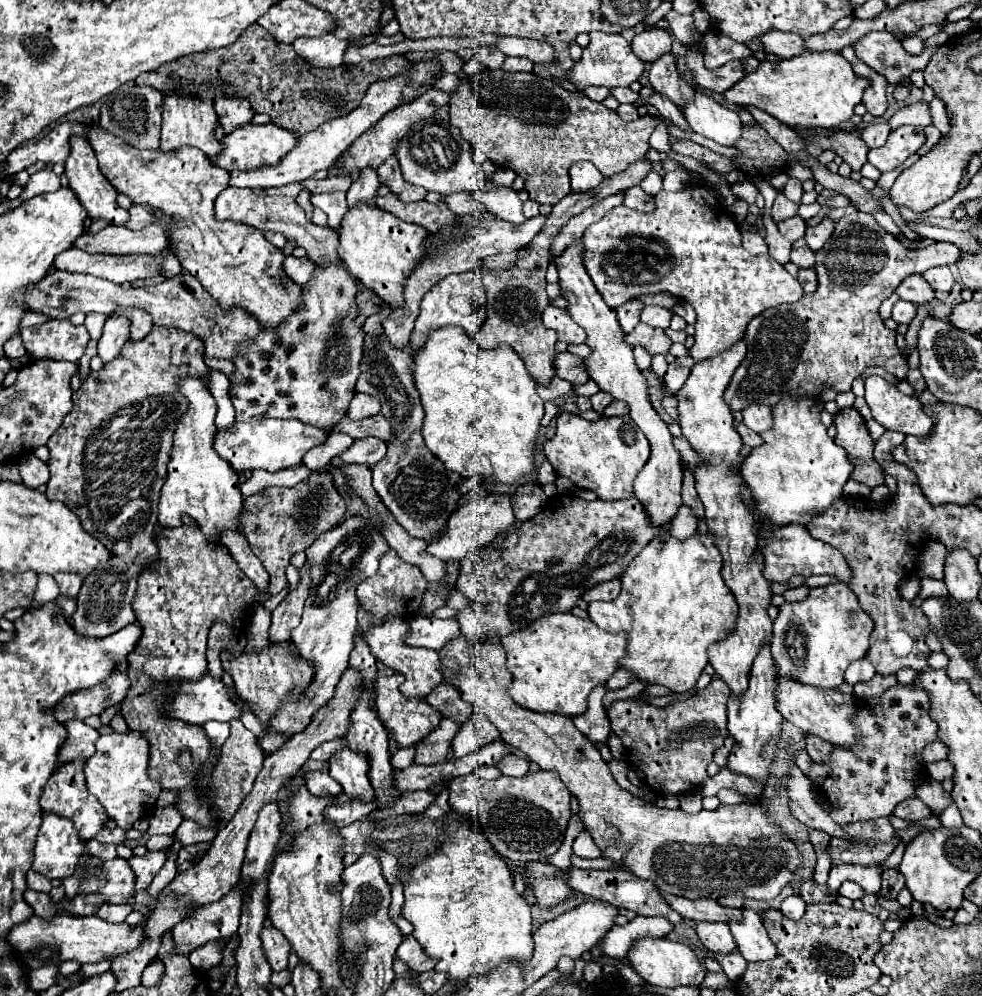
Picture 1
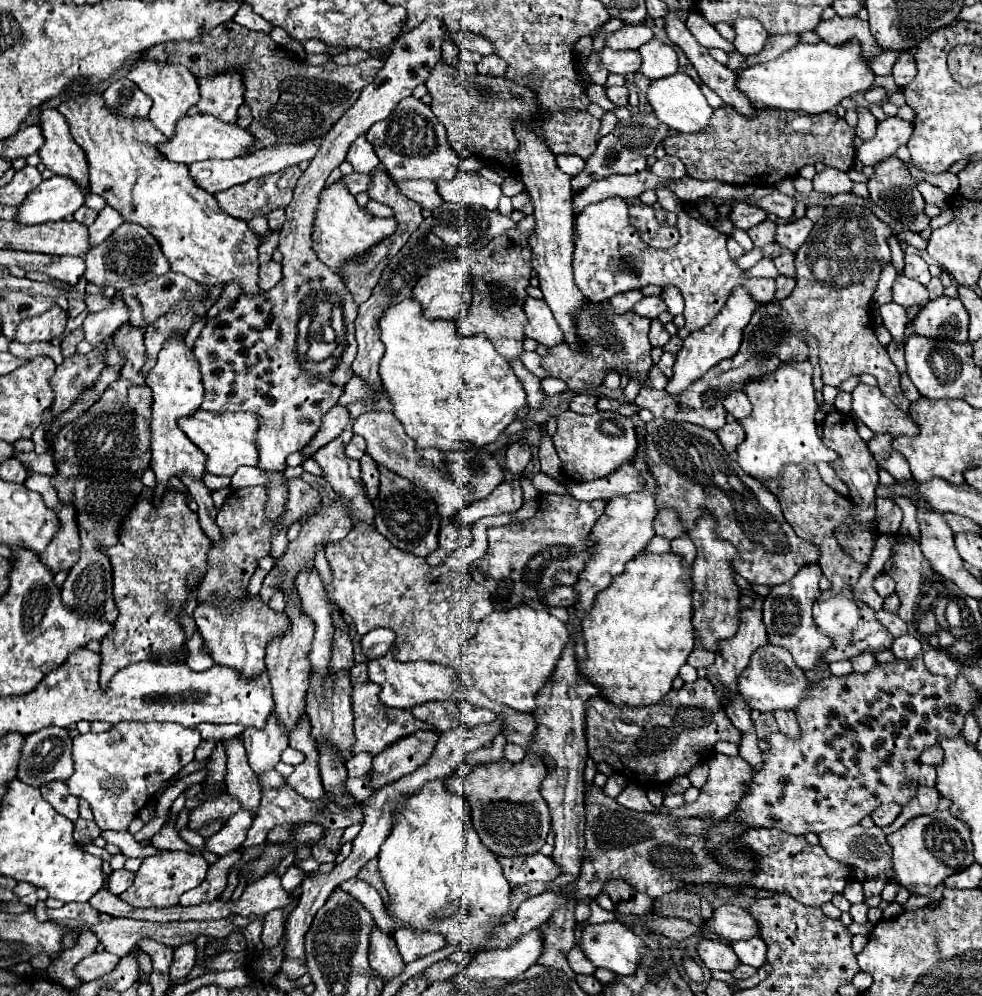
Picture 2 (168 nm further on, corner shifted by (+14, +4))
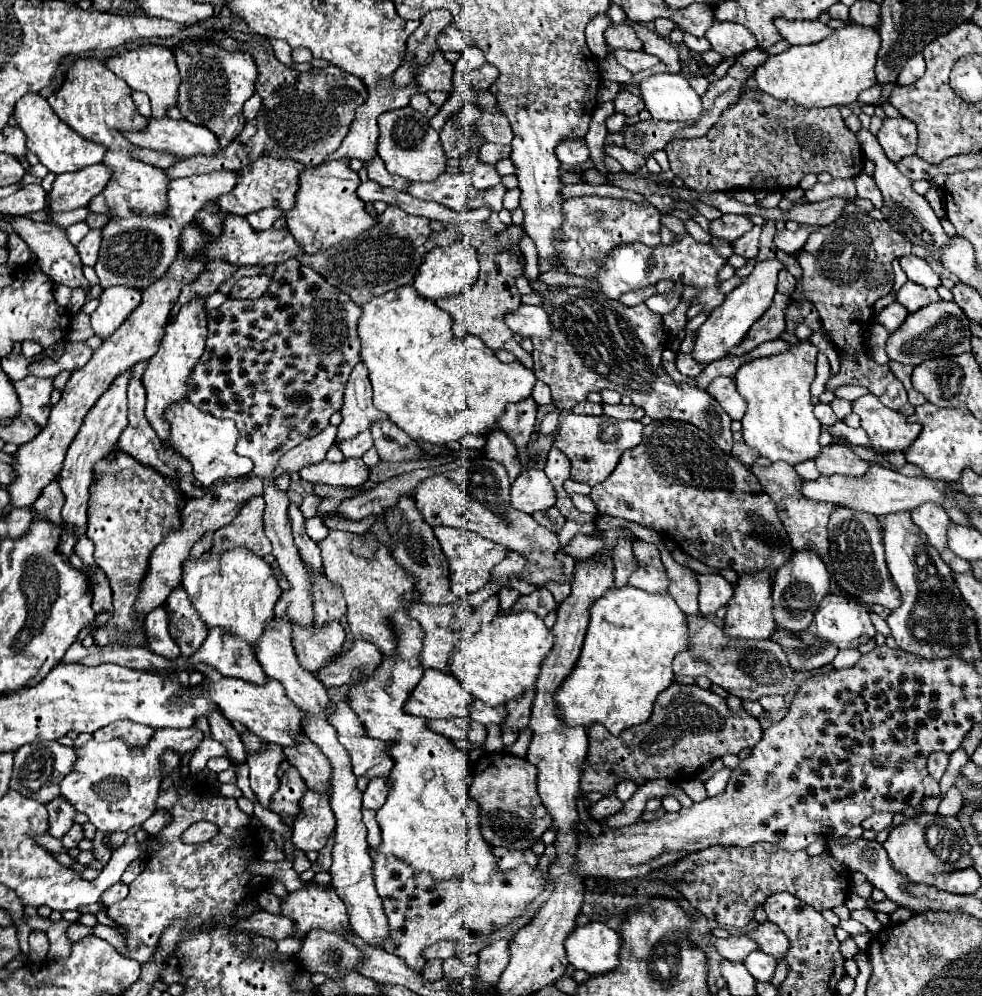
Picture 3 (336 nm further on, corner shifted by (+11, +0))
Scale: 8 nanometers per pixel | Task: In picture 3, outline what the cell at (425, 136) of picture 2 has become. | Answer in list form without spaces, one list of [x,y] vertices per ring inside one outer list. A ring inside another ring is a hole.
[[[411,105],[387,111],[379,117],[379,147],[377,153],[385,167],[393,175],[401,175],[409,181],[435,181],[447,169],[447,157],[439,141],[439,133],[431,127],[429,119],[415,111]]]

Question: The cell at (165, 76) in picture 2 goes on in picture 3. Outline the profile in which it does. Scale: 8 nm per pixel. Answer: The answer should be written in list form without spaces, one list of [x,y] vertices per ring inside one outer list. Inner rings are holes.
[[[145,45],[145,47],[139,47],[135,51],[127,51],[123,55],[107,59],[107,67],[117,77],[121,77],[133,91],[137,89],[137,91],[143,91],[149,95],[151,107],[153,107],[153,119],[167,117],[167,109],[171,105],[177,105],[181,77],[179,77],[179,69],[177,69],[175,55],[171,49],[159,47],[159,45]]]

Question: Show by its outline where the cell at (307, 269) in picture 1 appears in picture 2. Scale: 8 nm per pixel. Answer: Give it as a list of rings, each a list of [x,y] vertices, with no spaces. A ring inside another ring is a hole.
[[[268,261],[264,265],[260,265],[260,279],[258,279],[258,287],[260,291],[268,291],[272,289],[278,281],[280,281],[280,263]]]

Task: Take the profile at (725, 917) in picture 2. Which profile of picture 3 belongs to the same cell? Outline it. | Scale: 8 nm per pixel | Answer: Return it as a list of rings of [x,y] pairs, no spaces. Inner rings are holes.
[[[765,921],[761,925],[757,925],[755,929],[747,929],[745,931],[747,937],[751,937],[761,951],[765,951],[767,955],[773,955],[777,959],[783,957],[783,953],[787,951],[787,937],[785,933],[771,921]]]

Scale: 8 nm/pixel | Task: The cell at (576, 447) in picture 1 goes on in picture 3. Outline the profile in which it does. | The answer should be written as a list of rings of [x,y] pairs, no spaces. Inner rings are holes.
[[[569,413],[563,417],[559,425],[553,447],[557,447],[569,457],[573,479],[593,487],[605,481],[613,473],[625,449],[633,449],[641,443],[641,433],[643,433],[643,423],[639,421],[623,421],[607,415],[589,417],[589,415]]]

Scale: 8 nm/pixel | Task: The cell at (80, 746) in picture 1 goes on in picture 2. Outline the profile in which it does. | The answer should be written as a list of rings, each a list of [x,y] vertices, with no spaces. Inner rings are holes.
[[[40,729],[40,733],[30,733],[24,737],[24,745],[20,751],[18,773],[16,777],[32,787],[42,787],[52,781],[66,781],[74,773],[72,763],[72,739],[66,729]]]

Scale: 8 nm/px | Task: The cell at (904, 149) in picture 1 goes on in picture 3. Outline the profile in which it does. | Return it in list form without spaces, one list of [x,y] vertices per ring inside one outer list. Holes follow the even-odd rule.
[[[899,117],[899,119],[885,119],[883,127],[877,133],[877,139],[885,151],[885,155],[897,163],[901,157],[913,155],[917,147],[917,129],[915,123]]]

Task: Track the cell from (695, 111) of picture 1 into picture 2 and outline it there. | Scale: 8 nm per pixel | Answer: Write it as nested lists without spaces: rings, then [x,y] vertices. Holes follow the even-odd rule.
[[[674,73],[670,77],[652,81],[650,87],[648,87],[646,97],[648,97],[648,103],[652,105],[656,117],[662,123],[666,123],[668,127],[672,127],[680,133],[698,133],[698,131],[702,131],[708,125],[708,121],[714,113],[714,109],[706,101],[706,97],[702,95],[700,87],[686,73]]]

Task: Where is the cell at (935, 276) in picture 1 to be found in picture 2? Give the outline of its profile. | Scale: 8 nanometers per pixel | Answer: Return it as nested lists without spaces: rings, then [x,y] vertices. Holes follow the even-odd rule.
[[[906,255],[906,265],[904,265],[904,275],[910,277],[910,279],[916,279],[918,283],[922,285],[928,285],[930,281],[930,271],[928,271],[928,265],[922,257],[918,255]]]

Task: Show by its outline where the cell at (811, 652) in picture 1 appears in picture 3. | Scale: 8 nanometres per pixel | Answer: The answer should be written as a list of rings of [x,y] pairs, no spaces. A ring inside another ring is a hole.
[[[797,551],[787,561],[787,565],[783,565],[777,571],[777,577],[773,583],[775,625],[785,629],[785,631],[791,631],[791,633],[801,633],[803,629],[807,629],[813,621],[817,605],[829,593],[829,583],[831,583],[831,575],[829,575],[825,563],[821,561],[821,557],[817,553],[811,553],[811,551]]]

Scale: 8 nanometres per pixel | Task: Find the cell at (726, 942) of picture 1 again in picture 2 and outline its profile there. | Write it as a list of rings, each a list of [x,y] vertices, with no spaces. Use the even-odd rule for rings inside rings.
[[[708,939],[700,941],[698,955],[710,971],[728,971],[728,973],[732,973],[740,965],[740,959],[736,957],[736,953],[732,953],[730,945],[714,943],[714,941],[708,941]]]

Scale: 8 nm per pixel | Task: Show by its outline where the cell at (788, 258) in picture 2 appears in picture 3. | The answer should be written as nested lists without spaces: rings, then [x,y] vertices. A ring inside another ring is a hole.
[[[781,269],[779,271],[779,283],[777,283],[777,291],[781,291],[781,293],[787,293],[787,295],[791,295],[793,291],[795,291],[795,283],[797,283],[797,279],[787,271],[787,269]]]

